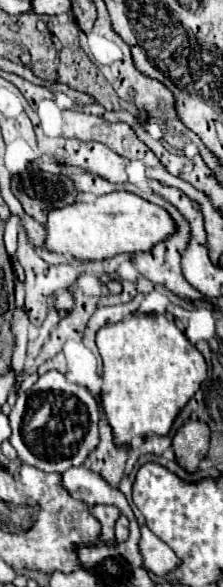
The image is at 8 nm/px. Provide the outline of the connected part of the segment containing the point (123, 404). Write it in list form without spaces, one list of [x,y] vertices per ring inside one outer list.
[[[134,314],[118,324],[108,324],[96,332],[96,346],[102,356],[104,372],[102,372],[102,408],[112,428],[114,444],[118,448],[128,448],[132,438],[146,438],[146,436],[166,436],[186,406],[186,402],[194,396],[200,384],[206,378],[206,362],[202,354],[188,342],[184,332],[180,332],[174,320],[166,316],[140,316]]]

